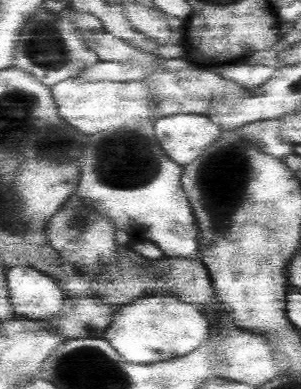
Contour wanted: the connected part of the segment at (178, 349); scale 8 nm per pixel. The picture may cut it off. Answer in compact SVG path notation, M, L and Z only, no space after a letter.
M154 290L146 291L138 299L118 306L105 331L104 337L114 345L114 350L132 363L152 363L178 358L198 350L202 343L212 338L210 321L198 305L186 302L178 298L178 295Z

